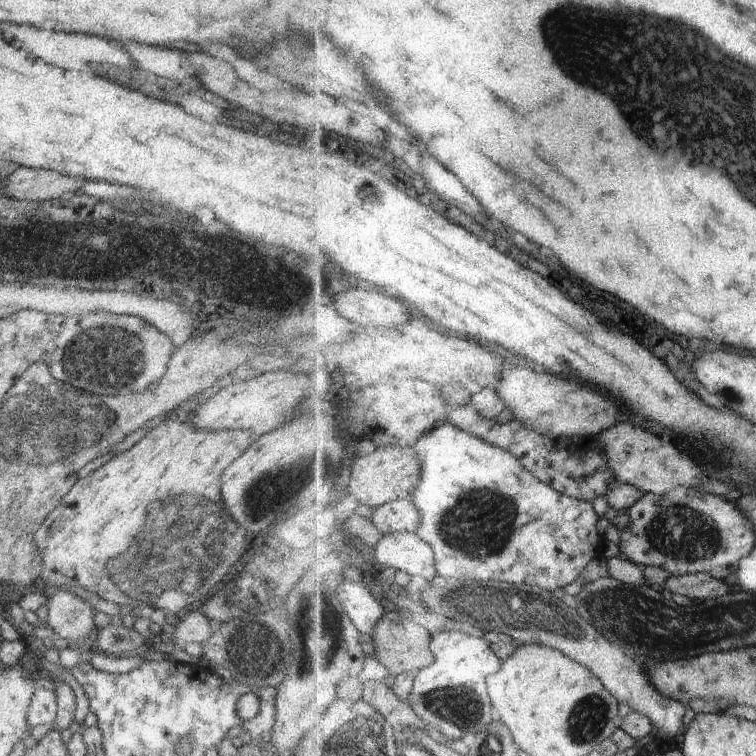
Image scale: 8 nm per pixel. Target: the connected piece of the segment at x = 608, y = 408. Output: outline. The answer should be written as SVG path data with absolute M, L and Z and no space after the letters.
M506 368L498 392L514 411L513 418L526 424L526 428L543 434L566 437L600 437L618 424L620 408L606 394L586 388L574 380L538 372L532 368Z

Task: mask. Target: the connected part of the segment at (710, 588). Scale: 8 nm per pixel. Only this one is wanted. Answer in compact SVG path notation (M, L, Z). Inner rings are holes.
M704 573L673 575L665 586L669 592L687 596L692 601L702 600L702 602L730 594L735 589L727 585L724 580Z

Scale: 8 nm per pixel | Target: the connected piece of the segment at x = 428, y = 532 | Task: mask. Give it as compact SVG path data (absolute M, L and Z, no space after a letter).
M448 423L441 424L438 428L434 428L432 432L428 432L424 438L420 438L414 446L414 450L418 452L418 458L420 458L420 466L422 466L422 480L420 480L420 486L414 492L414 502L422 514L422 526L418 529L418 534L432 544L432 548L436 550L436 564L438 572L446 578L472 578L472 580L500 580L504 583L510 582L510 584L524 584L524 582L532 582L532 585L543 586L547 591L556 590L556 588L566 588L572 582L576 582L580 578L582 572L588 568L588 564L596 558L601 558L604 554L604 542L606 538L598 531L598 522L602 518L598 516L598 512L594 509L592 502L583 501L570 495L562 494L555 488L552 488L549 484L546 484L543 480L540 480L536 474L530 472L526 468L525 464L522 464L522 460L518 458L510 450L506 450L496 444L490 444L488 440L482 440L466 430L462 430L460 426L456 424Z

